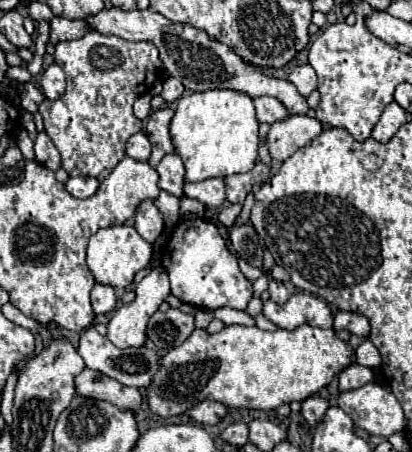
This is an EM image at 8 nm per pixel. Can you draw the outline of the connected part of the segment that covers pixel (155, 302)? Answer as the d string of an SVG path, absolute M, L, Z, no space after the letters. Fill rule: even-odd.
M155 266L151 270L151 274L147 274L135 288L135 300L131 304L123 304L121 308L117 308L115 316L109 320L107 324L107 340L111 340L117 348L139 348L145 344L145 328L147 328L147 320L151 318L151 314L155 314L159 310L159 306L165 302L165 298L171 294L171 286L169 286L169 278L167 272L163 270L163 266Z

